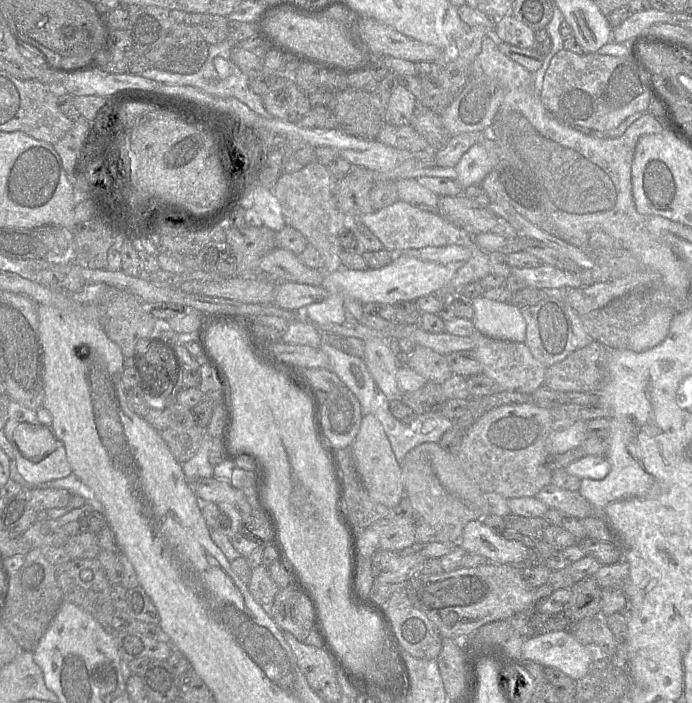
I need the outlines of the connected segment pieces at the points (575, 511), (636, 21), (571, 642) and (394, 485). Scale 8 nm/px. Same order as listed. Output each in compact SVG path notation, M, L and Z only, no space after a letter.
M550 484L542 488L535 497L549 509L557 509L577 519L593 515L592 505L578 491L569 491Z
M650 8L646 11L632 13L619 26L614 27L611 33L611 41L627 43L634 36L658 23L672 23L672 13Z
M555 631L524 638L521 659L559 669L576 681L587 674L593 655L594 648L581 644L570 631Z
M374 415L363 416L359 432L350 446L350 450L357 474L369 497L389 508L395 508L405 495L401 468L383 426Z

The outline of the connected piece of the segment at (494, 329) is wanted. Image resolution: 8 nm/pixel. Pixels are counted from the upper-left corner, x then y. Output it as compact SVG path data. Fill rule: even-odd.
M483 295L472 300L472 322L483 335L513 342L525 342L526 321L522 311L510 303L488 299Z

